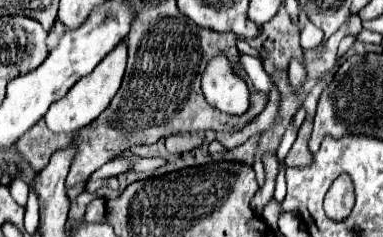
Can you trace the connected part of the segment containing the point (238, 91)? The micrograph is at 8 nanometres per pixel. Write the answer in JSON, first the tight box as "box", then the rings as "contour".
{"box":[201,55,251,115],"contour":[[[225,55],[209,59],[201,77],[201,89],[207,103],[221,113],[243,115],[251,105],[245,79],[235,73]]]}

